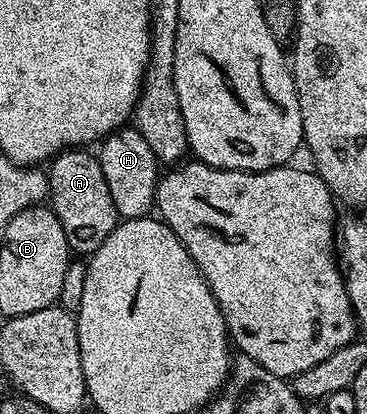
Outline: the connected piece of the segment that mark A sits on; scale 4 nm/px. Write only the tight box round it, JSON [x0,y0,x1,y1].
[47,148,119,256]

